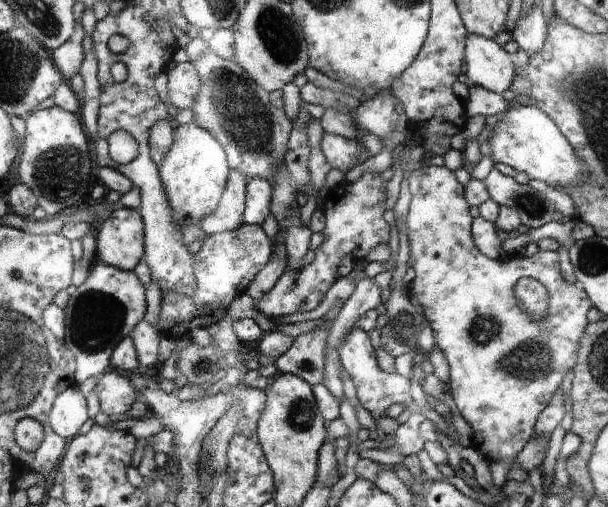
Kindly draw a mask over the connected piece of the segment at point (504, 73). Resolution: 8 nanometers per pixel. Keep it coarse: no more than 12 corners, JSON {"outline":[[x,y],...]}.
{"outline":[[470,34],[464,82],[510,89],[515,66],[494,39]]}

